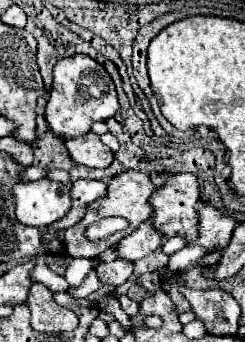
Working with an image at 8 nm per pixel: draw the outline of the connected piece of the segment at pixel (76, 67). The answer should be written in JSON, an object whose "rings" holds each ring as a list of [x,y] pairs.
{"rings":[[[71,55],[53,67],[53,85],[51,95],[45,107],[45,119],[51,125],[51,131],[59,135],[61,139],[79,137],[85,135],[95,121],[105,121],[113,117],[119,111],[119,99],[115,85],[105,71],[103,65],[99,65],[89,55]]]}

